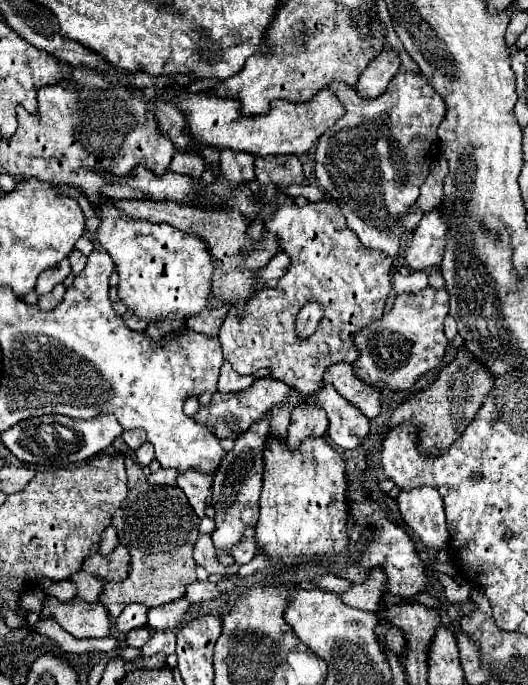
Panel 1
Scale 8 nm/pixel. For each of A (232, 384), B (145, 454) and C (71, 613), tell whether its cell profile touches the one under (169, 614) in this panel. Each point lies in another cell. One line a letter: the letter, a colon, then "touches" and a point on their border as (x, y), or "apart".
A: apart
B: apart
C: apart

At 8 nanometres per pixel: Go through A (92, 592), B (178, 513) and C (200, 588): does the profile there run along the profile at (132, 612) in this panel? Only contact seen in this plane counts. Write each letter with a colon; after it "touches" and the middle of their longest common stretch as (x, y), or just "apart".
A: apart
B: touches (130, 604)
C: apart

